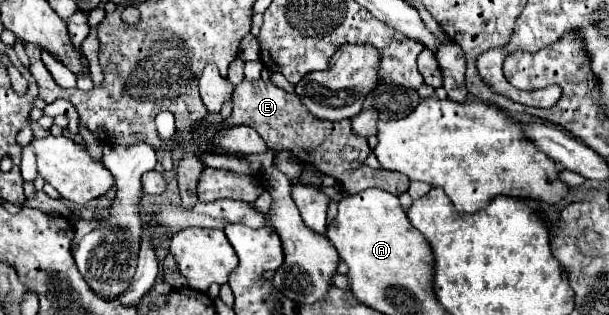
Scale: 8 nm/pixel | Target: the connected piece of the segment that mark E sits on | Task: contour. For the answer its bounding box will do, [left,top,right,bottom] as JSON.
[214,78,410,196]

